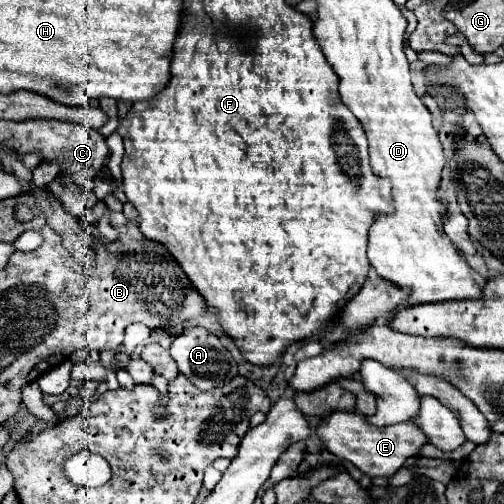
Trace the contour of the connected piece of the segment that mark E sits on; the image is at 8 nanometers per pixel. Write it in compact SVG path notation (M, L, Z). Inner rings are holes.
M342 411L324 417L320 427L316 427L316 435L328 447L330 453L350 461L354 467L358 467L362 473L370 477L392 477L408 457L416 457L422 445L428 443L428 437L416 427L414 421L396 423L390 427L374 427L366 423L364 417Z

